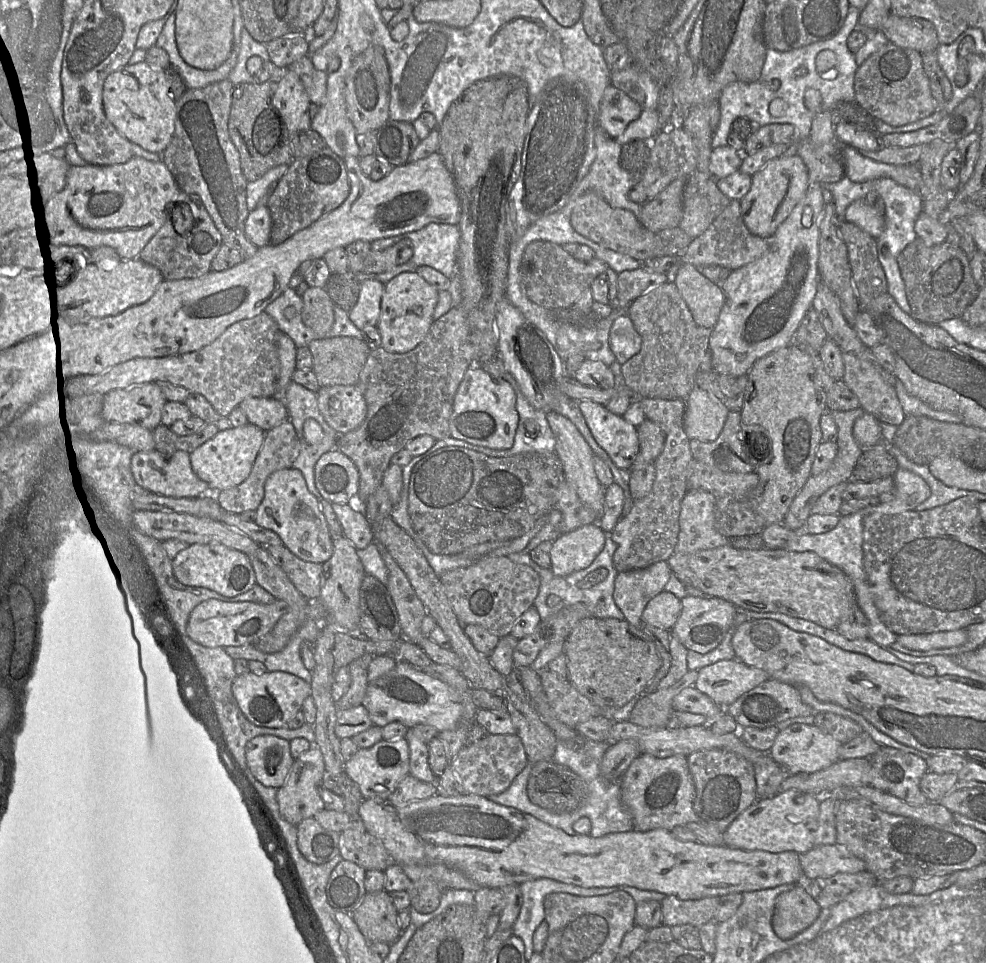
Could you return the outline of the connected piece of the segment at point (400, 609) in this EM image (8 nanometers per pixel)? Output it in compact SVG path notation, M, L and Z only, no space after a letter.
M381 541L376 542L387 568L388 579L386 586L397 610L402 636L418 645L425 636L421 630L421 622L428 612L416 595L403 570Z

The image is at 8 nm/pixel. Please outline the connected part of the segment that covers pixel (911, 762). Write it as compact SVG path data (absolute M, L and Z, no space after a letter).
M882 746L869 758L871 786L910 805L921 806L930 802L920 789L920 781L929 771L925 759L888 746Z

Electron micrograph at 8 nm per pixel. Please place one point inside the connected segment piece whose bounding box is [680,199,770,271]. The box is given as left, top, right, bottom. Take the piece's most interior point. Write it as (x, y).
(727, 243)

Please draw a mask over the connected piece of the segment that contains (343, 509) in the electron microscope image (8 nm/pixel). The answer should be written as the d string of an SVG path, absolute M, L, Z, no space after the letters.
M332 503L344 535L356 547L364 549L374 541L374 533L362 508L356 503Z

